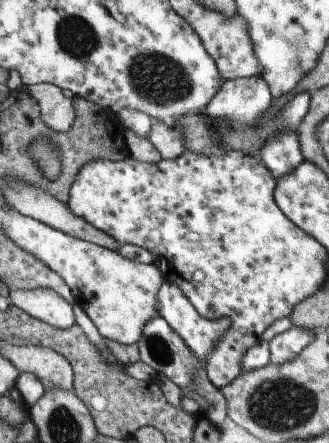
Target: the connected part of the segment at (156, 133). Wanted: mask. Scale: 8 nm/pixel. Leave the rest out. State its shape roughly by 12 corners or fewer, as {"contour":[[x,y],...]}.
{"contour":[[174,118],[152,121],[148,141],[163,160],[184,153]]}

